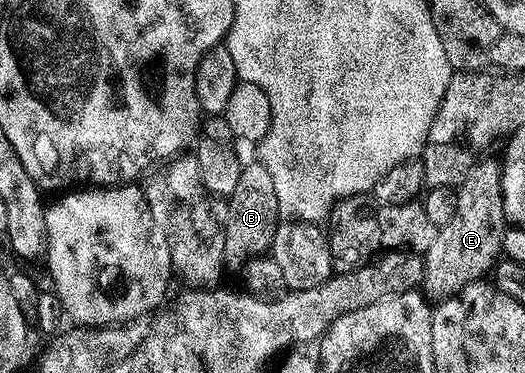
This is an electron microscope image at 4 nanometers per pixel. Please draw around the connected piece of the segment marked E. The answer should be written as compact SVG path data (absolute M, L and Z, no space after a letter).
M490 155L483 156L462 176L456 186L456 211L448 223L440 226L432 247L424 254L426 274L421 292L437 303L456 295L471 281L485 278L500 260L502 240L508 222L502 206L502 167Z

